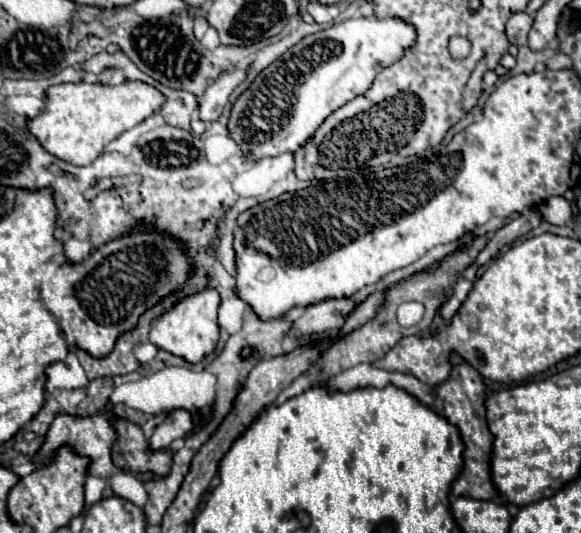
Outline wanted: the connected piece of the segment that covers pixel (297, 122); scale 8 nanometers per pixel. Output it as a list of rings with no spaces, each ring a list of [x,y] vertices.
[[[358,17],[342,23],[334,23],[332,27],[304,37],[300,43],[290,47],[284,55],[280,55],[272,65],[258,73],[258,77],[250,83],[250,87],[234,101],[228,131],[230,137],[242,147],[244,155],[252,155],[254,159],[276,157],[282,153],[294,153],[304,147],[306,141],[316,133],[316,129],[324,123],[324,119],[352,101],[358,95],[364,95],[372,85],[376,73],[390,65],[392,61],[404,55],[404,49],[416,41],[416,31],[412,25],[400,19],[376,19],[376,17]]]

